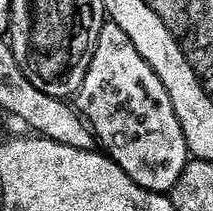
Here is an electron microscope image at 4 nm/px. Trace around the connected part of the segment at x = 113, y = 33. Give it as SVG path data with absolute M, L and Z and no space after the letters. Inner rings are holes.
M107 20L97 36L92 60L73 105L91 128L102 153L117 163L141 188L158 194L169 192L189 160L185 136L173 112L165 84L149 68L145 56L133 48L122 28Z

